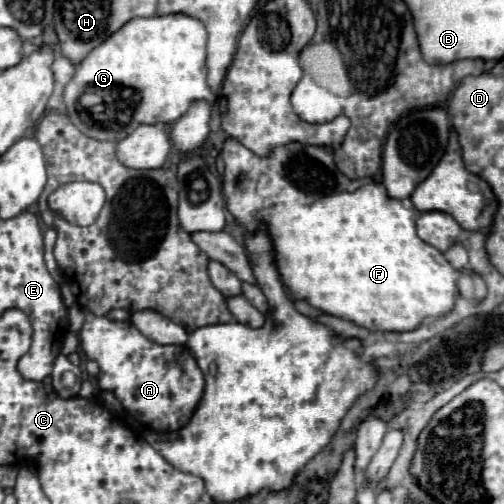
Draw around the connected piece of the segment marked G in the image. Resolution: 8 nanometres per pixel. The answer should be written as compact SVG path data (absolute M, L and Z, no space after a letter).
M170 14L132 18L96 46L64 88L72 124L94 140L118 142L140 124L172 124L194 100L214 100L206 84L206 30L200 20Z

